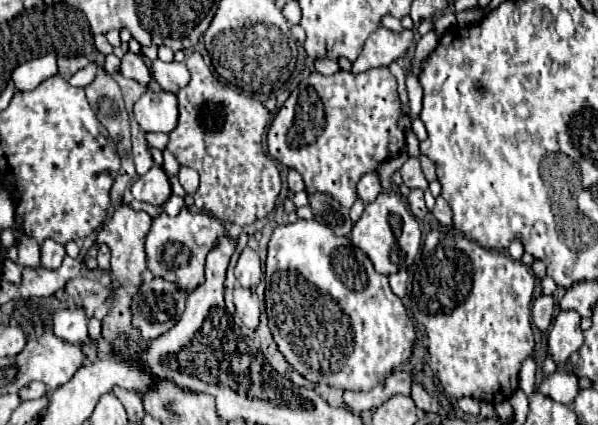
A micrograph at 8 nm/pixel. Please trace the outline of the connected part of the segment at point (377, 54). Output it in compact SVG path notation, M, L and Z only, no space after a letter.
M387 28L375 30L363 46L361 56L353 62L353 74L365 72L369 68L379 68L379 66L389 66L395 62L399 56L403 56L413 40L411 30L403 30L401 34L393 34Z

